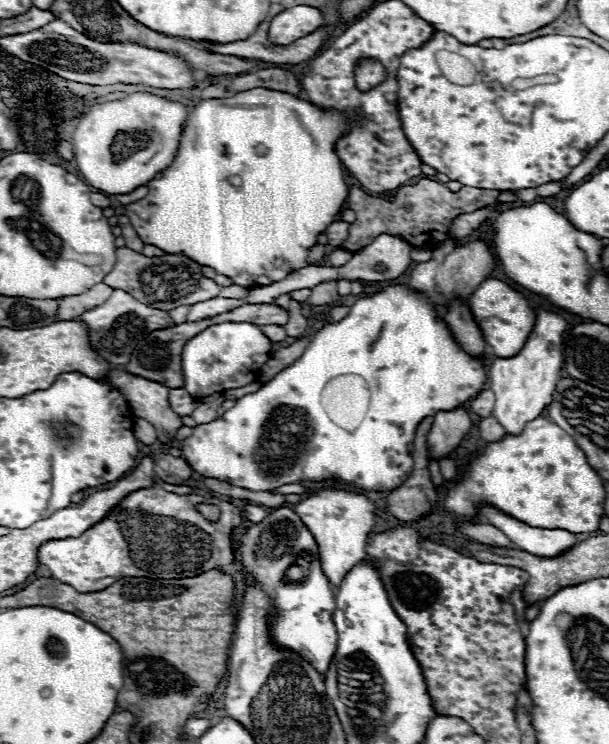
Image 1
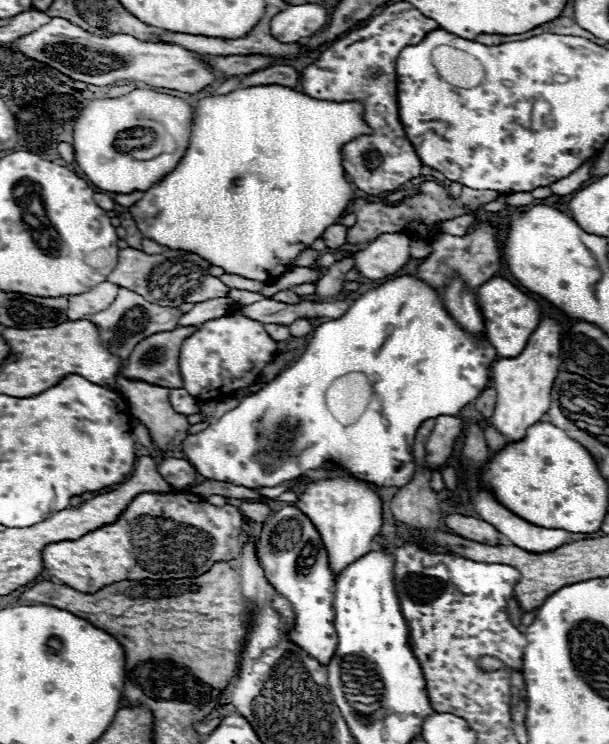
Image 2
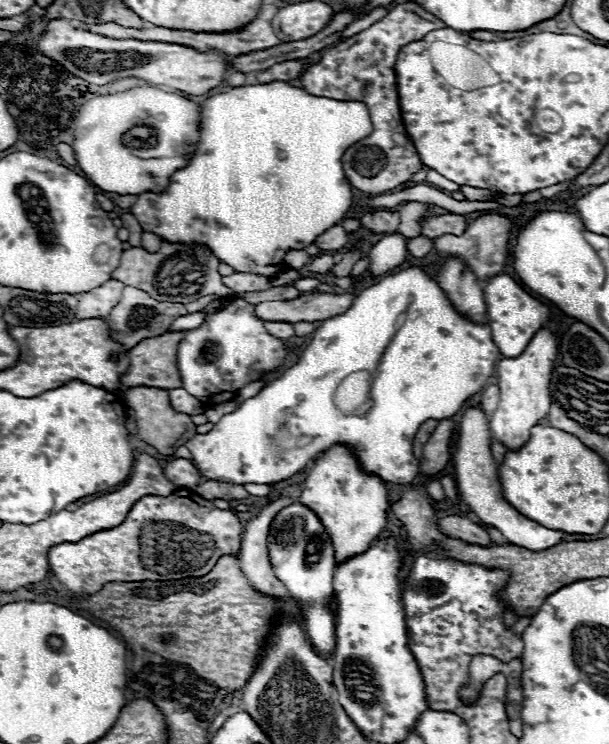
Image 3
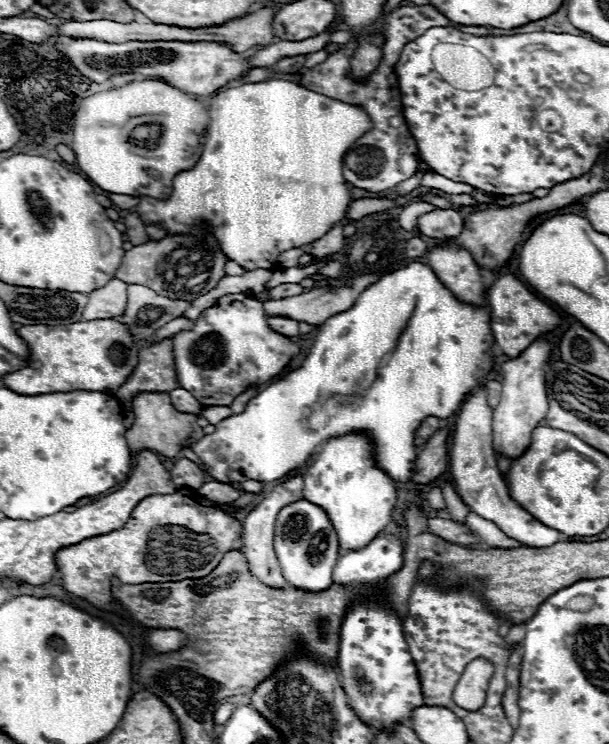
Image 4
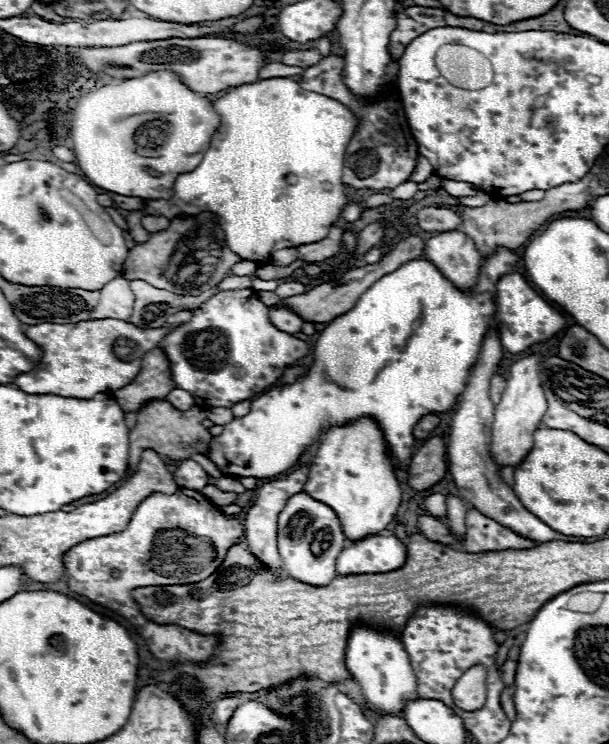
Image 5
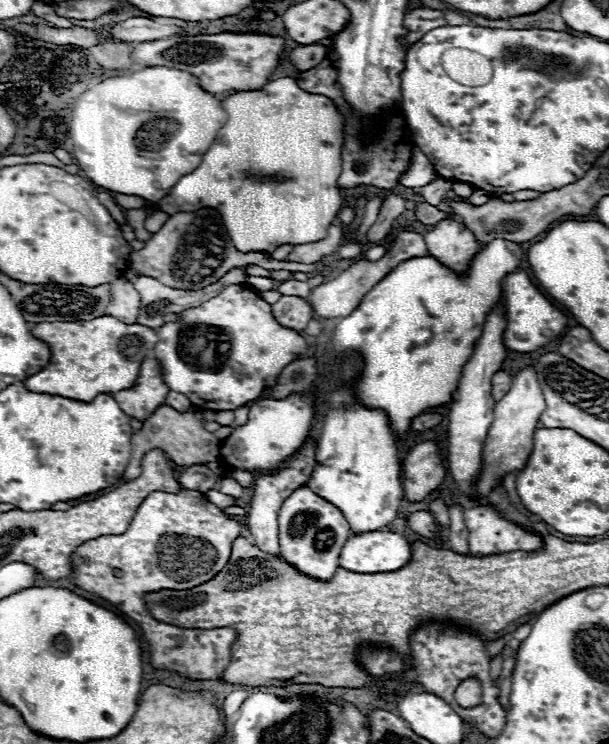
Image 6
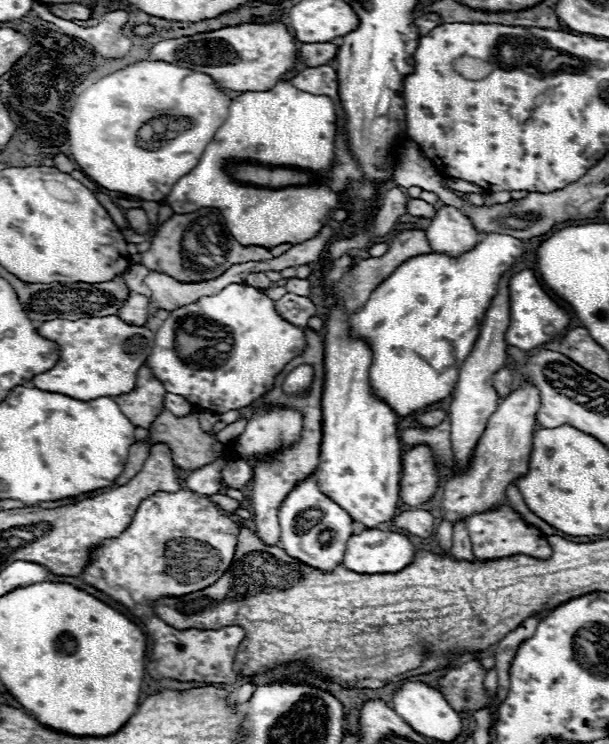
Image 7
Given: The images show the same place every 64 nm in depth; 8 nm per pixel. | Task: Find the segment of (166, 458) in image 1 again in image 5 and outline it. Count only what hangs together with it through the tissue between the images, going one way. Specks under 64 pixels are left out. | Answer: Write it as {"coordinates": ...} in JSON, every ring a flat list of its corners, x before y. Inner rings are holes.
{"coordinates":[[194,460,180,462,180,466,174,472,174,480,178,486,190,488,190,490,200,490,200,488,206,488,210,484,208,472,200,464,196,464]]}

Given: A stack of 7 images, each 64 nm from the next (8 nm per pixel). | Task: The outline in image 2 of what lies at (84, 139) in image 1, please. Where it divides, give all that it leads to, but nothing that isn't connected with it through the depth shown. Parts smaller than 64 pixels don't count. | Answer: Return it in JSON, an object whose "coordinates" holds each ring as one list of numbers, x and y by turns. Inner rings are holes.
{"coordinates":[[132,90,126,96,120,98,100,98,92,100,86,104,76,118,74,124,74,156,80,166,80,170,88,176,88,180,106,190,106,192,118,192,118,194,130,194,134,190,146,192,152,188,152,184,160,182,168,172,172,172,178,162,184,156,184,150,188,148,190,142,190,132,192,132,192,120,194,120,194,108,184,102,182,98,156,92,156,90],[128,128,168,128,170,132,162,132,166,138,166,156,156,156,152,160,136,160,130,154,120,154,114,148,114,140,118,132,128,130]]}

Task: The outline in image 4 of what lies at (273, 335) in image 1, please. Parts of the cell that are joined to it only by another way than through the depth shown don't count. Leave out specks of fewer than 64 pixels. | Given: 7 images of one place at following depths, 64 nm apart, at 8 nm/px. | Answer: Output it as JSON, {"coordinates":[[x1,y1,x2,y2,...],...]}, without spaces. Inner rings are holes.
{"coordinates":[[268,316,268,326,288,338,292,336,298,336,298,320,292,320,292,318,286,318,286,316]]}

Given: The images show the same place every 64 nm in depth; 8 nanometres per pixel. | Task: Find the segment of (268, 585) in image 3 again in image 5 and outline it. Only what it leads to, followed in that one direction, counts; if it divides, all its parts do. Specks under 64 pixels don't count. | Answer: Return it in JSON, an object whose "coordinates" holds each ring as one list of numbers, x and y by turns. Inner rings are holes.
{"coordinates":[[300,464,300,466,294,466,292,472,284,474,282,478,276,478,272,482,264,482,262,486,256,488,256,500,252,504,252,508,248,510,246,518,244,518,244,532,246,532,246,542,248,542,248,548,252,554,256,554,268,568,274,568,274,570,282,570,282,558,278,554,278,542,276,542,276,536,278,536,278,514,280,510,284,508,286,500,298,492,304,490,304,484,308,480,308,472,310,472,310,466,308,464]]}

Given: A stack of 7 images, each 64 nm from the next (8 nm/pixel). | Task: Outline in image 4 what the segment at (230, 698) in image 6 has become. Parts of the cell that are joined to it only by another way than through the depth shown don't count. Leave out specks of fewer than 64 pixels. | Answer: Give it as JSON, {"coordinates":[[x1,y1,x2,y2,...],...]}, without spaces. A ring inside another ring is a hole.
{"coordinates":[[226,702,226,704,220,704,218,708,216,708,216,712,214,712,214,722,220,726,220,724,224,724,226,720,228,720,228,716,232,716,232,710,236,708,236,704,230,704,230,702]]}

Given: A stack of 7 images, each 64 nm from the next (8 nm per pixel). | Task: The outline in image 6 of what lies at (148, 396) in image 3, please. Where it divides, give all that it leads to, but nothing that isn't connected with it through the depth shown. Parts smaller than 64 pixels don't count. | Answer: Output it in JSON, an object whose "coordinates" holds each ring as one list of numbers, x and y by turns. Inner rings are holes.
{"coordinates":[[160,406,144,424,142,430,132,436,132,458,124,470,124,480,132,480,140,476,140,466,142,458,148,450,152,448,162,448,172,462,178,466,194,466,194,464,206,464,206,462,218,462,220,454,220,440,204,430,202,424,202,414,198,410,188,410,188,412,176,412,170,406]]}

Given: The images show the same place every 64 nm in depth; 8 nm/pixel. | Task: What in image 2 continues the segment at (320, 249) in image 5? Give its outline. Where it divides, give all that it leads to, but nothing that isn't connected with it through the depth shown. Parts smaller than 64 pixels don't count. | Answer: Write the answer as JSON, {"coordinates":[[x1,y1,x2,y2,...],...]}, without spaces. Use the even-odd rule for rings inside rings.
{"coordinates":[[332,224,324,234,322,240,328,248,340,248,342,244,346,244,346,226,342,224]]}

